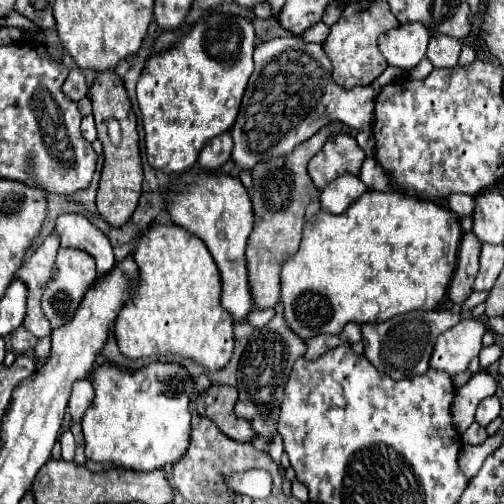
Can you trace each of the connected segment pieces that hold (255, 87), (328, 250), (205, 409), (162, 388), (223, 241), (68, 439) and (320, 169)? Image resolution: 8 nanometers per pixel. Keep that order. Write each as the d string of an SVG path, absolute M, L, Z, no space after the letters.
M301 36L273 38L267 42L259 42L255 48L255 70L249 78L249 86L245 90L239 116L231 128L233 132L233 162L237 172L253 170L259 162L271 158L283 158L295 150L301 142L309 140L317 130L321 130L331 120L339 120L347 126L351 122L373 122L373 104L375 90L371 86L345 90L337 86L331 78L331 62L327 60L321 44L307 44Z
M367 190L339 216L319 210L305 224L297 254L283 264L281 302L287 324L301 340L309 340L319 334L339 334L349 322L385 322L411 310L435 310L449 290L461 234L459 216L449 208L399 192Z
M211 384L207 390L195 396L195 410L197 414L211 418L217 424L217 428L225 432L225 436L237 442L249 442L251 438L255 438L255 432L249 426L249 422L233 414L235 402L237 402L237 388Z
M153 362L147 368L137 372L125 372L117 366L103 364L93 372L93 388L95 400L91 408L85 412L83 436L85 436L85 456L93 462L107 462L123 470L149 472L155 468L163 468L165 464L175 464L179 456L187 450L187 440L191 432L191 412L189 412L189 392L183 384L193 384L187 370L179 364L163 364Z
M191 170L181 176L181 182L177 188L173 188L173 192L179 192L179 188L183 188L183 184L191 184L191 188L187 188L187 192L183 192L183 196L171 198L171 208L167 208L171 214L171 220L173 220L173 224L189 230L191 234L199 236L205 242L205 246L209 248L209 252L221 272L221 280L223 280L221 304L233 316L233 320L245 322L255 306L253 294L251 294L251 288L247 282L249 272L247 272L247 258L245 258L247 240L253 230L251 198L239 178L231 178L225 174Z
M67 430L61 434L59 438L61 442L61 448L63 448L63 460L73 460L75 456L75 440L73 440L73 434Z
M339 134L327 140L319 154L309 162L309 176L313 184L321 190L337 176L353 174L359 176L361 164L365 160L365 152L357 146L355 138L349 134Z

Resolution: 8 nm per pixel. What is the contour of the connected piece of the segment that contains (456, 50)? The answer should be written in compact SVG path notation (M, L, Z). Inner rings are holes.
M431 36L427 58L435 68L455 68L461 54L461 42L451 36Z

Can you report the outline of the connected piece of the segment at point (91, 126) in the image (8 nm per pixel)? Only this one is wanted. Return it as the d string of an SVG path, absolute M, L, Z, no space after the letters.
M85 116L85 118L83 118L83 122L81 122L81 132L83 132L83 138L85 138L87 142L93 142L93 140L97 138L93 116Z

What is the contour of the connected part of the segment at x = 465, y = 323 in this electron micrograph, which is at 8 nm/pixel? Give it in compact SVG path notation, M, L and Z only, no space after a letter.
M461 320L457 326L449 328L439 336L429 360L429 368L447 372L451 378L467 372L469 362L481 350L481 336L485 334L485 322L481 320Z

